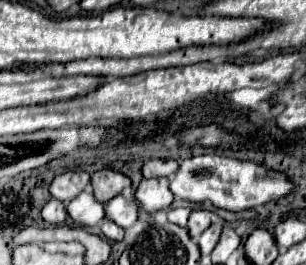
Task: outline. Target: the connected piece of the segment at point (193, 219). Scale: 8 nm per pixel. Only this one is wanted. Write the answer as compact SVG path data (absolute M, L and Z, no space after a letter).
M194 209L192 211L192 215L188 219L188 233L190 233L190 239L194 243L198 241L202 231L206 231L210 227L210 217L212 217L210 211L204 211L204 209Z

